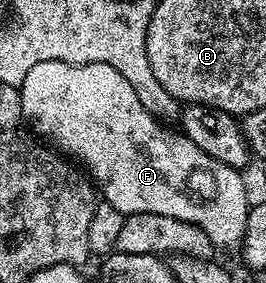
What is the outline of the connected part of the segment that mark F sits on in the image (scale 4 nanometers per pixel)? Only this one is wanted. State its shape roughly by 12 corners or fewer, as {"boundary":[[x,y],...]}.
{"boundary":[[30,67],[25,122],[107,205],[243,242],[241,170],[122,71]]}

